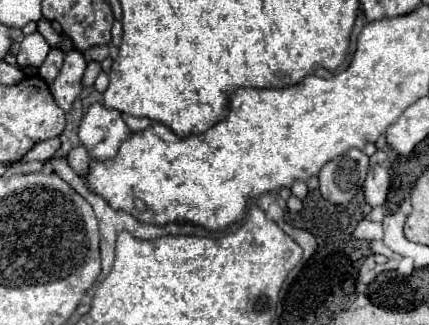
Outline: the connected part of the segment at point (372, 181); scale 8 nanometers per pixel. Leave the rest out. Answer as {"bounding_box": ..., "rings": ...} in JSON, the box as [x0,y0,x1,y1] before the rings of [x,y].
{"bounding_box":[365,166,391,206],"rings":[[[375,166],[369,170],[365,180],[365,200],[369,206],[381,206],[385,204],[387,190],[389,190],[391,178],[389,178],[389,166]]]}

